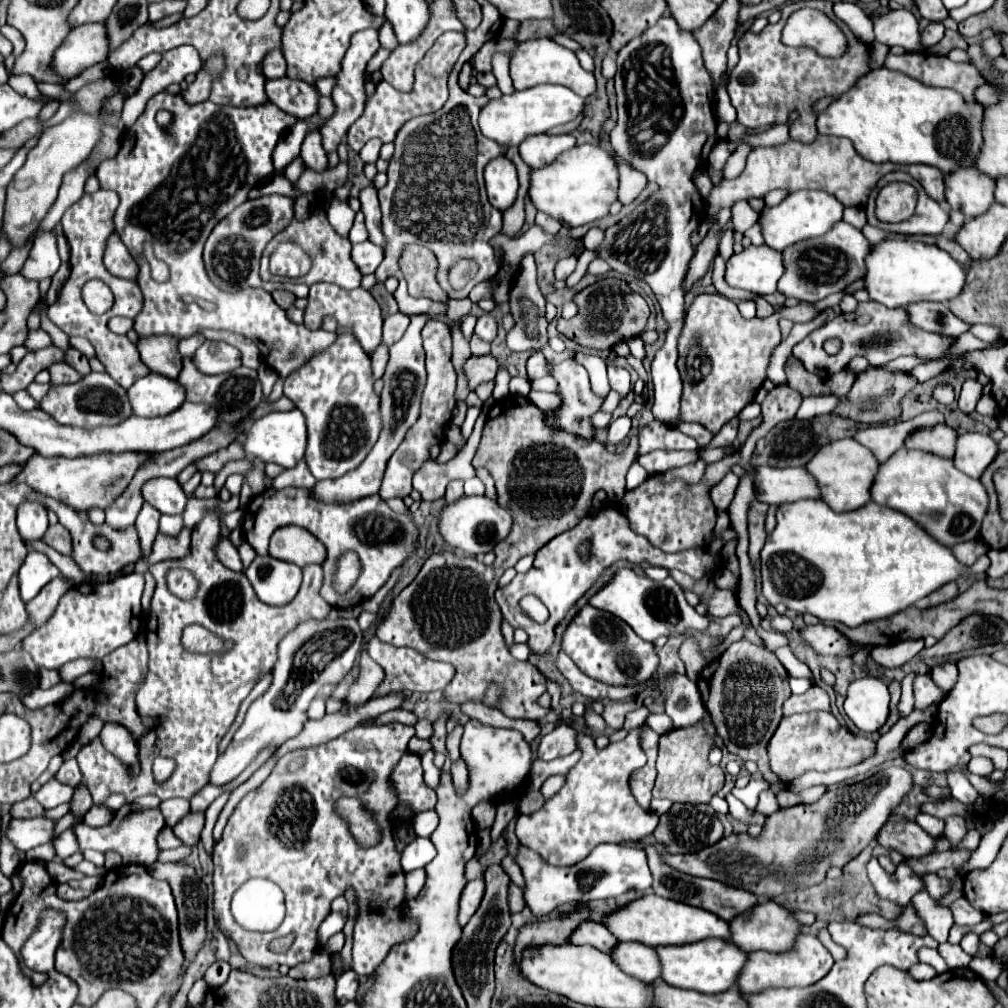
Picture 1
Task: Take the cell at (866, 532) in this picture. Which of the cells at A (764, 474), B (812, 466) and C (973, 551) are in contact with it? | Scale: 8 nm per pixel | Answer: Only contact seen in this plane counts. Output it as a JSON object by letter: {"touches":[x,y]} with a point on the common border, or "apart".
{"A":{"touches":[799,499]},"B":{"touches":[841,511]},"C":{"touches":[962,563]}}

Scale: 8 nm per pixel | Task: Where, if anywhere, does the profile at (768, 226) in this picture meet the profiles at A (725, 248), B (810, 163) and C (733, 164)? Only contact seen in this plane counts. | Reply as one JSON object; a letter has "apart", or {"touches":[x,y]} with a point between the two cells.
{"A":"apart","B":{"touches":[823,191]},"C":"apart"}

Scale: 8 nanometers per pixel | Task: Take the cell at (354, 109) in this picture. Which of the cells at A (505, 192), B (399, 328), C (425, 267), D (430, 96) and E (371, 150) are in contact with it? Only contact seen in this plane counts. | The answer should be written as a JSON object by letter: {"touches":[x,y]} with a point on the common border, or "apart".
{"A":"apart","B":"apart","C":"apart","D":{"touches":[357,118]},"E":"apart"}

